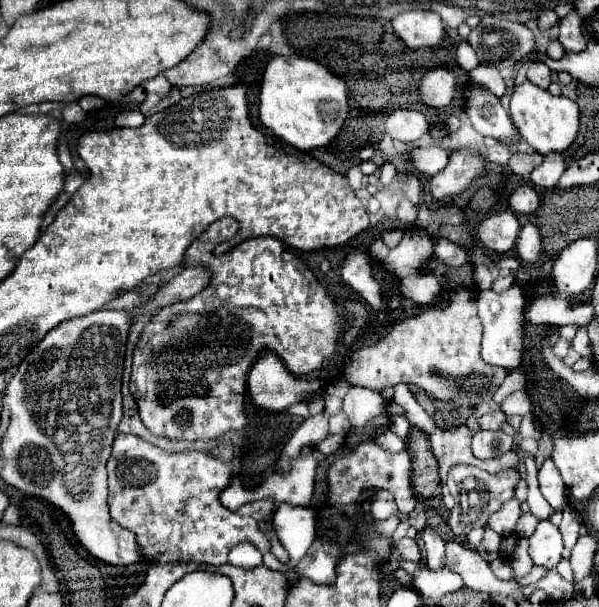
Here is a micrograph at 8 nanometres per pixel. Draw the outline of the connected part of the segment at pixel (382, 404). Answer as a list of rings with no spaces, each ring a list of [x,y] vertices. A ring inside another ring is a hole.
[[[351,386],[343,400],[343,412],[351,420],[351,432],[361,432],[373,418],[385,412],[387,404],[389,402],[381,392]]]

